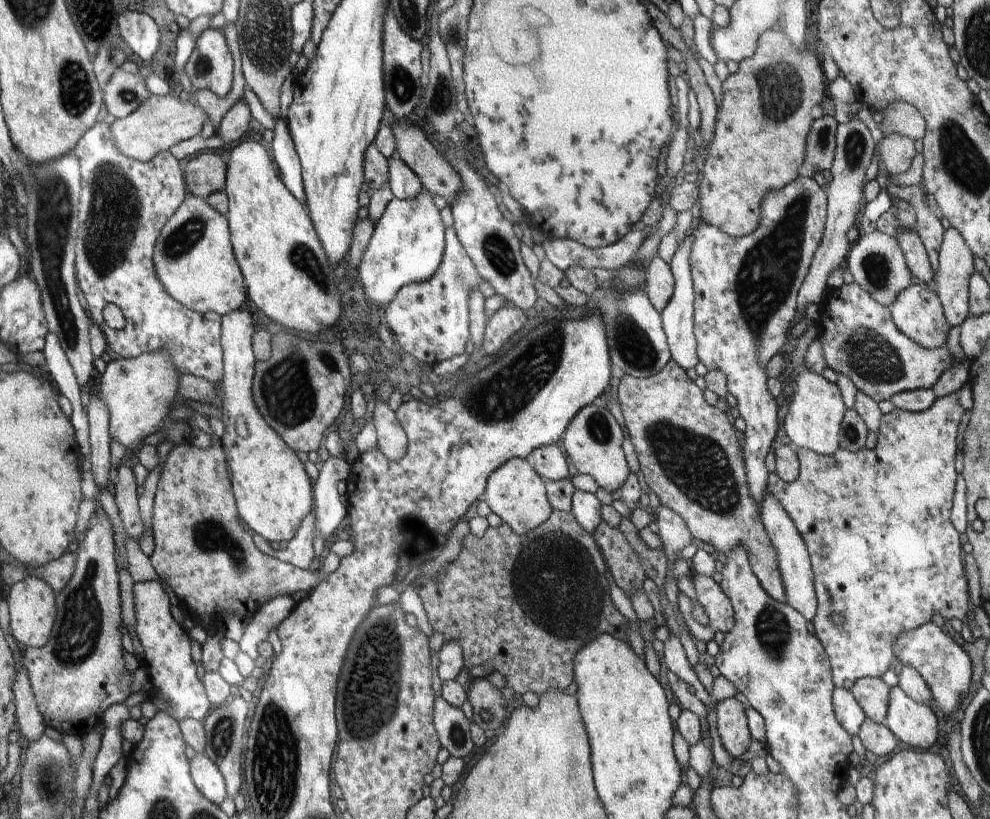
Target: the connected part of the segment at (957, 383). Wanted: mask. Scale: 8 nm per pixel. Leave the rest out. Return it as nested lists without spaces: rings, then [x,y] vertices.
[[[951,327],[945,345],[951,348],[952,366],[944,370],[932,388],[938,398],[956,393],[969,382],[970,375],[971,360],[964,355],[962,346],[960,346],[960,327]]]

